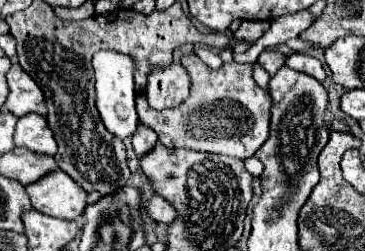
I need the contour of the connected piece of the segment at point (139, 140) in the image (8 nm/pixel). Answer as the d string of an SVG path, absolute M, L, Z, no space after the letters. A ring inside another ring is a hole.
M139 126L137 132L133 134L133 150L139 158L143 158L149 150L153 150L155 144L157 144L157 134L153 134L153 130L147 126Z

